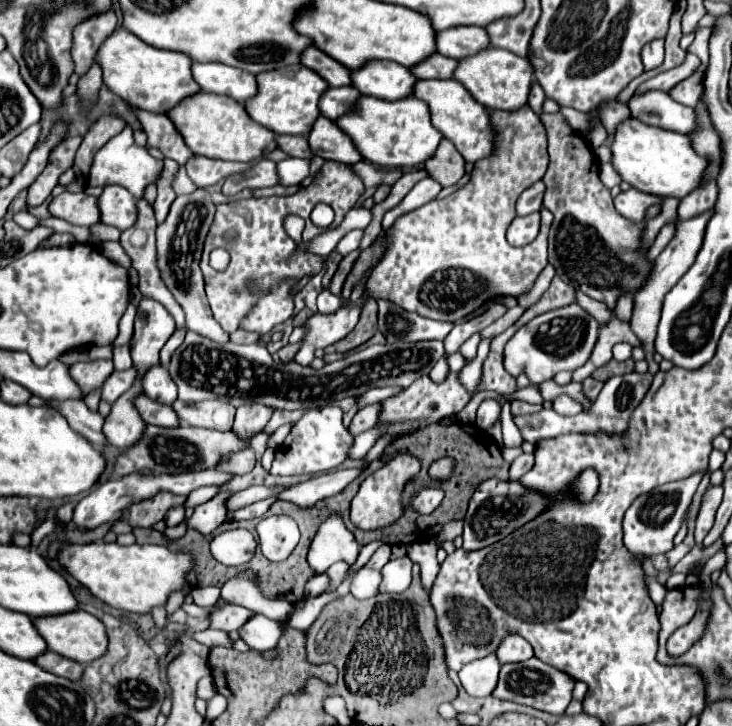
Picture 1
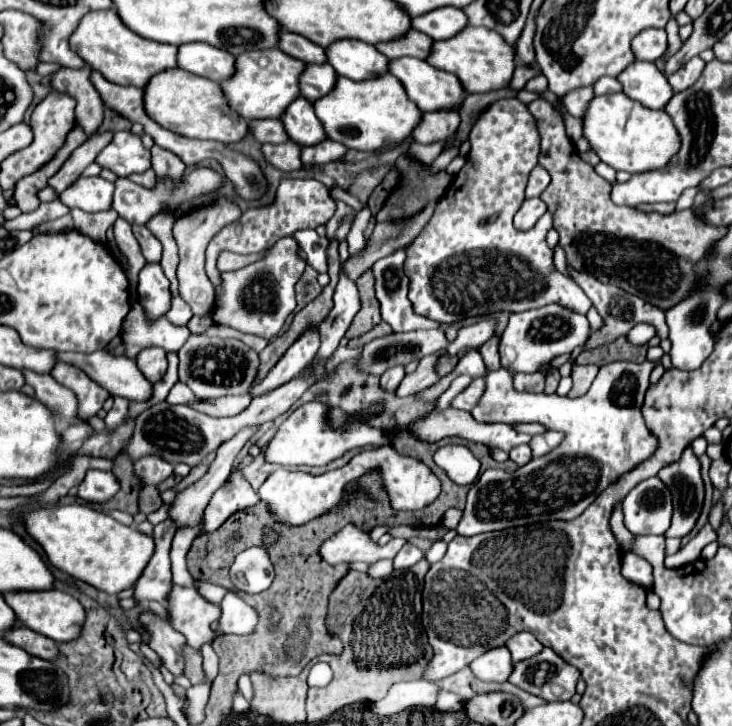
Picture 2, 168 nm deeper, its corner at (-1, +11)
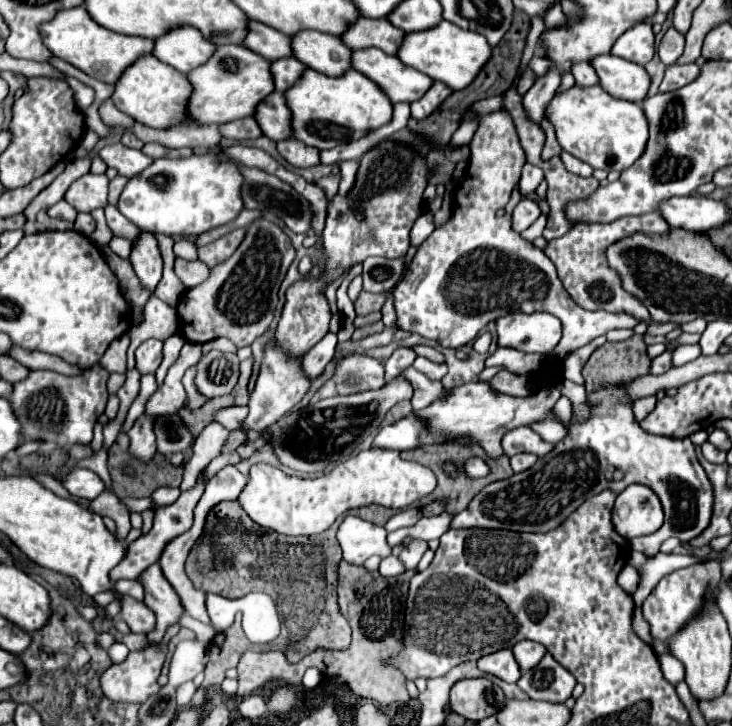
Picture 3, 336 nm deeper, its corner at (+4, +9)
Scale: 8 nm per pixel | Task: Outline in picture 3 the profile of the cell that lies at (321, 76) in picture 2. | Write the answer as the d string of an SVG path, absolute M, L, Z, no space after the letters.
M286 56L286 58L278 58L270 64L270 72L272 72L272 80L274 80L274 90L284 92L286 88L290 88L298 76L302 74L306 66L302 66L296 58Z

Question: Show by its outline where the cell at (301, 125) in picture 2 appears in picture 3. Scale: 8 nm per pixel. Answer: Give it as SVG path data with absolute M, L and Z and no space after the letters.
M280 92L268 94L254 112L254 120L258 122L264 136L274 142L290 138L290 110Z

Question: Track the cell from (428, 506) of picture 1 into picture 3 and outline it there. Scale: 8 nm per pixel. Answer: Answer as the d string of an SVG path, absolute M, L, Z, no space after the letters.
M370 448L346 462L338 464L330 474L304 480L288 476L270 464L254 464L248 474L248 484L238 496L244 512L260 526L276 530L280 534L320 534L328 530L338 516L352 508L380 504L386 508L406 508L420 498L428 496L436 486L436 476L430 468L402 460L396 450Z

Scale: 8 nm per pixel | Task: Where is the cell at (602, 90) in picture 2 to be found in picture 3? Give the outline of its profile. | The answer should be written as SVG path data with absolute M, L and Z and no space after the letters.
M588 62L574 64L570 72L576 78L576 84L578 86L594 86L594 84L598 84L598 76L594 74L594 68Z

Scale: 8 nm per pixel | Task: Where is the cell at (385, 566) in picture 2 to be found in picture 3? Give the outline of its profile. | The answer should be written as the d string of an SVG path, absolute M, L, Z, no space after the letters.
M386 556L384 560L382 560L382 564L380 564L380 574L382 576L400 576L400 574L404 574L406 572L406 568L404 568L404 564L400 562L400 558L396 558L396 556Z

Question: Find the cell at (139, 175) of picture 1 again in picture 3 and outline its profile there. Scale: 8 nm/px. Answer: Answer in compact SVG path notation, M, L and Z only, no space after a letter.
M110 144L110 146L104 146L100 150L100 158L110 166L110 168L116 168L120 176L126 176L126 178L132 178L136 176L138 172L142 172L144 168L148 168L152 164L152 158L142 154L140 150L134 150L134 148L128 148L124 144Z

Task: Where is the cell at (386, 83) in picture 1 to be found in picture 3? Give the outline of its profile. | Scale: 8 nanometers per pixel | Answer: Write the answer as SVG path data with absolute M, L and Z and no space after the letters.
M302 30L290 36L290 46L296 60L326 76L338 76L350 68L352 50L332 34Z

